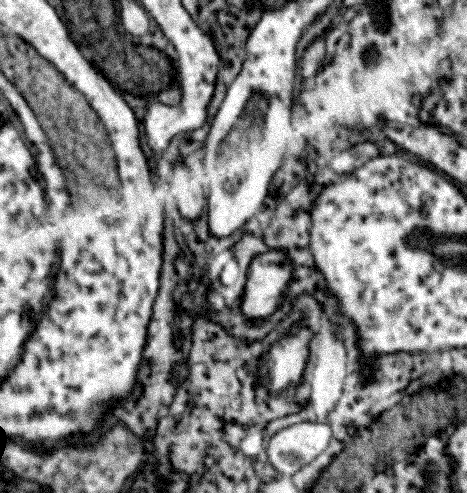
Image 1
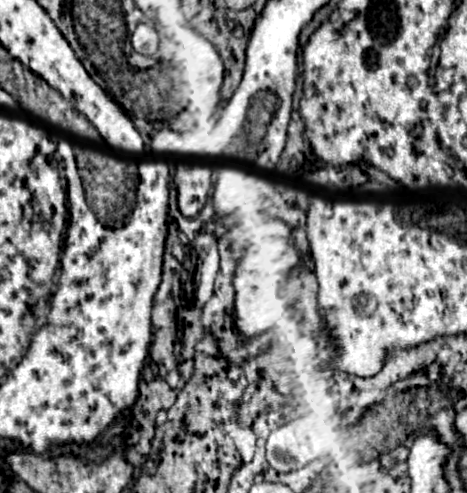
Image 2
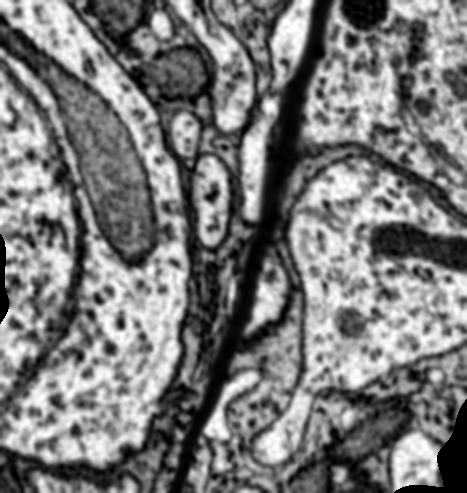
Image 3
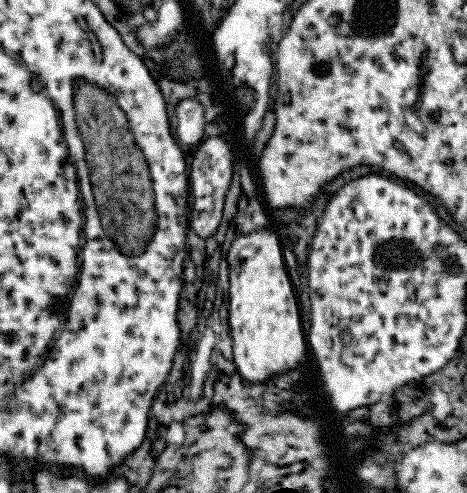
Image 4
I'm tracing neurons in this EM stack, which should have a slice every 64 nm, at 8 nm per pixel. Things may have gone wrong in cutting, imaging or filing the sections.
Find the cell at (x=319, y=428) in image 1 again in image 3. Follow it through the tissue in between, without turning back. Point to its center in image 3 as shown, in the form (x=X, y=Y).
(x=391, y=279)

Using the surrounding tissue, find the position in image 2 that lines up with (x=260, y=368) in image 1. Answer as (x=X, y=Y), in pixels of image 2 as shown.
(x=258, y=366)

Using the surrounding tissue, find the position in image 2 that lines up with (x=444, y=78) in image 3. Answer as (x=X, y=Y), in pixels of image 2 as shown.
(x=457, y=100)

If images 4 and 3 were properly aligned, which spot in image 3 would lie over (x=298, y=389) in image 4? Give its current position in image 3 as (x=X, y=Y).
(x=253, y=394)

